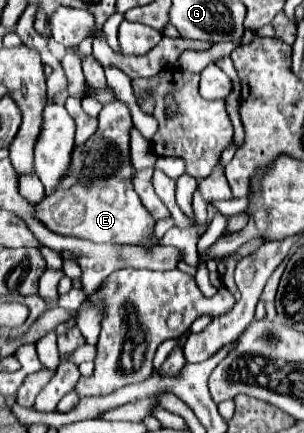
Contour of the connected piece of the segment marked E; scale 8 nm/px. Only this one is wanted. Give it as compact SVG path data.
M113 101L103 107L99 115L99 129L97 133L83 145L83 149L73 149L73 161L69 167L69 175L61 181L59 189L51 195L47 195L35 209L37 217L55 233L87 239L93 243L117 243L117 245L143 245L143 247L155 247L159 245L157 239L153 239L155 221L149 215L149 211L143 207L139 195L135 193L131 185L133 169L129 163L129 129L131 129L131 111L123 101Z

